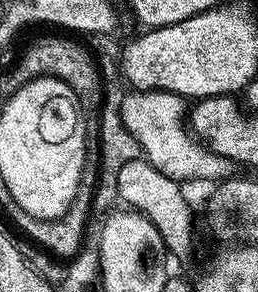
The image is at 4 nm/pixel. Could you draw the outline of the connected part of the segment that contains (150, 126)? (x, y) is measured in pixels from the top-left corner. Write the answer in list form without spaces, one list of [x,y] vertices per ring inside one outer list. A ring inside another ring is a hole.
[[[164,90],[130,91],[124,95],[121,103],[121,117],[126,129],[139,143],[145,160],[161,171],[162,175],[179,182],[194,178],[204,178],[215,183],[229,180],[235,174],[236,163],[196,141],[185,122],[183,125],[183,115],[185,118],[185,100],[176,93],[166,93]]]

